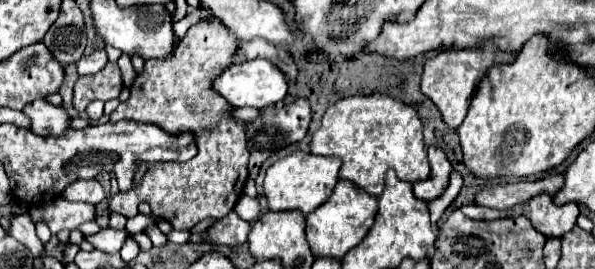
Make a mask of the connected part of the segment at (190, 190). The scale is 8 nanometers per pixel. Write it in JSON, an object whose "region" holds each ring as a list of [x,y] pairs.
{"region":[[[201,20],[187,30],[171,58],[145,62],[143,74],[139,74],[131,86],[131,98],[115,108],[111,122],[149,122],[171,134],[195,130],[199,154],[189,162],[149,164],[141,186],[111,196],[111,212],[131,218],[137,214],[141,202],[149,202],[155,216],[171,222],[175,230],[191,230],[205,218],[219,220],[233,210],[247,180],[249,150],[243,128],[245,124],[231,118],[233,106],[211,90],[211,82],[231,66],[237,46],[239,40],[235,34],[223,28],[219,20]]]}

